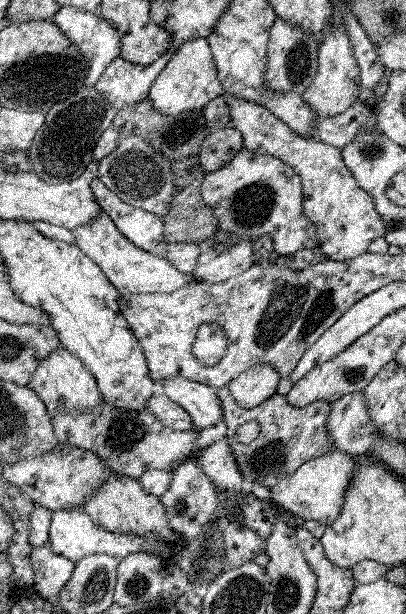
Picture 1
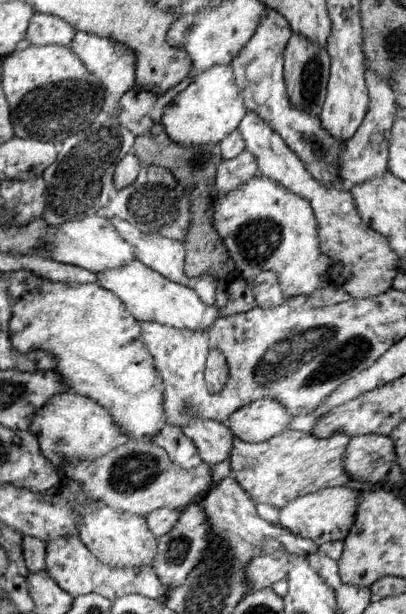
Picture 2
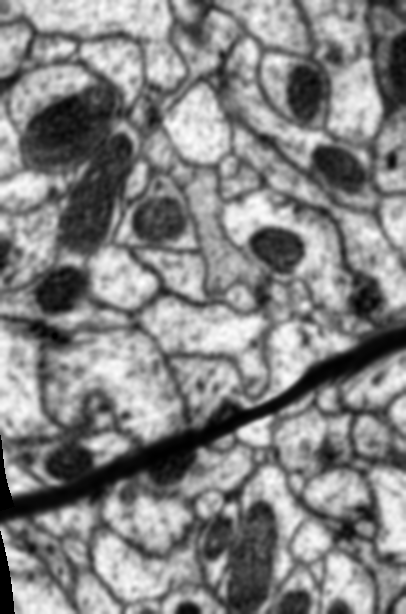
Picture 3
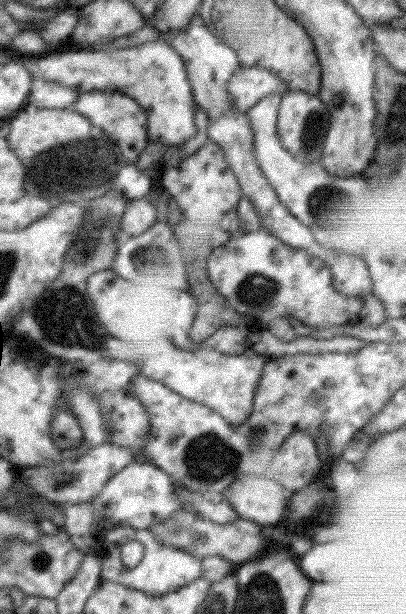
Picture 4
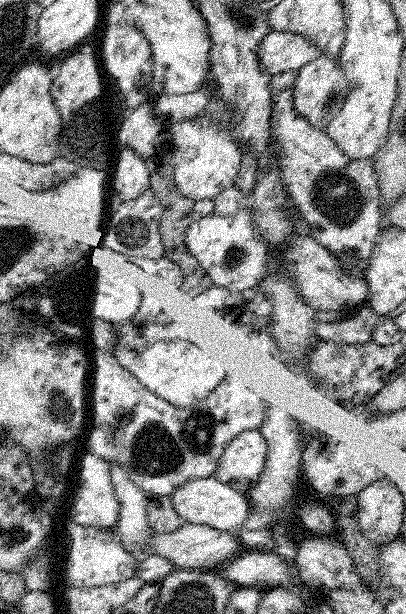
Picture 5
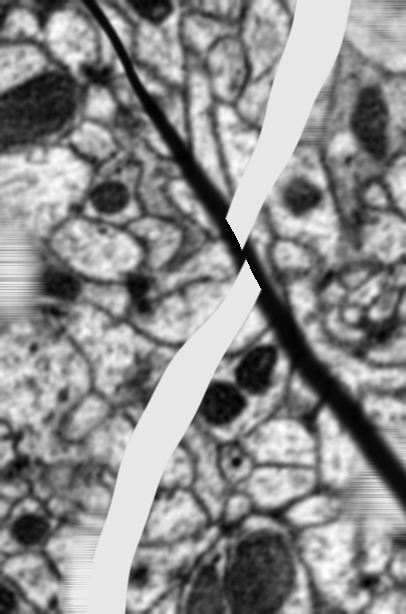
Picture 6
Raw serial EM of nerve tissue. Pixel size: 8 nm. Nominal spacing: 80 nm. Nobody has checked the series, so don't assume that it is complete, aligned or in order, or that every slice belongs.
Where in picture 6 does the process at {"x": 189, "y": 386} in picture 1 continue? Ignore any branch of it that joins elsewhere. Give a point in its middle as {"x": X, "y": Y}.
{"x": 278, "y": 441}

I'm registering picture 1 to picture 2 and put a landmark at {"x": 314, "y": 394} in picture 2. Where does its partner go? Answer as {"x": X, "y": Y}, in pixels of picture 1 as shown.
{"x": 298, "y": 356}

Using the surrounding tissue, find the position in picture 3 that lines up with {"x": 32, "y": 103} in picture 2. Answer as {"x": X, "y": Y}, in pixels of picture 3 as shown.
{"x": 37, "y": 132}

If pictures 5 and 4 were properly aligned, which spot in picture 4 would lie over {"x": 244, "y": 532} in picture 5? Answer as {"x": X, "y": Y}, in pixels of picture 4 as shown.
{"x": 301, "y": 527}

